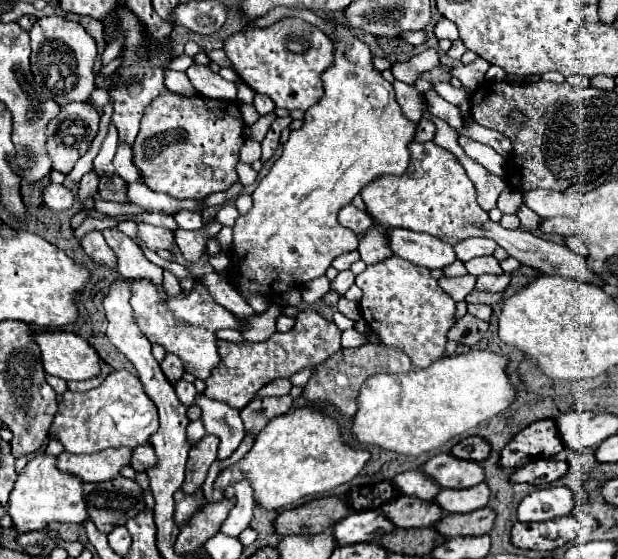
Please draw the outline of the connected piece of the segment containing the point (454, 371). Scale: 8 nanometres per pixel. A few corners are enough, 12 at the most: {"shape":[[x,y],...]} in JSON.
{"shape":[[508,359],[372,375],[352,437],[418,457],[514,401]]}

